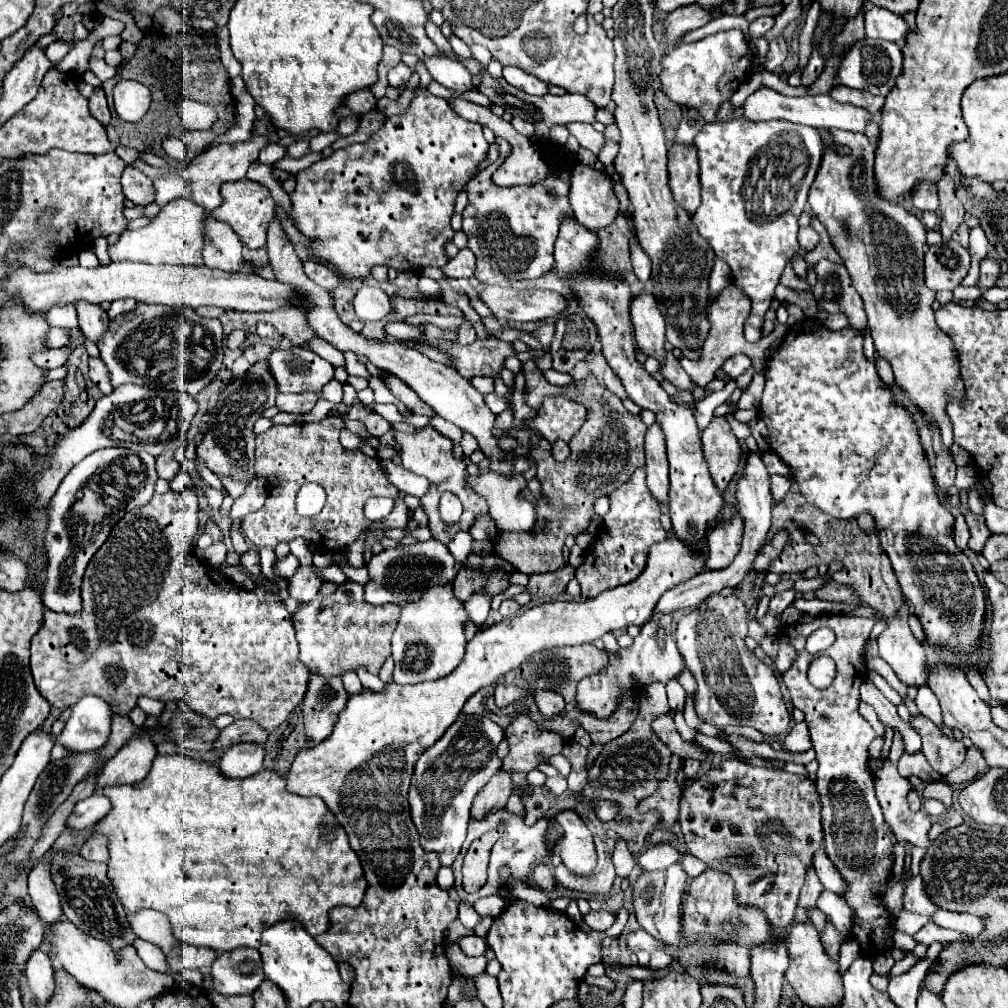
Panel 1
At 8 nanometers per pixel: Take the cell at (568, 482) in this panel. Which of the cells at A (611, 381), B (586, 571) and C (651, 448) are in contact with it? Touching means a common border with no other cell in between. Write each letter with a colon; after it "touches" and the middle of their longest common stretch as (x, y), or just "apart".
A: touches (613, 393)
B: touches (627, 479)
C: touches (643, 447)

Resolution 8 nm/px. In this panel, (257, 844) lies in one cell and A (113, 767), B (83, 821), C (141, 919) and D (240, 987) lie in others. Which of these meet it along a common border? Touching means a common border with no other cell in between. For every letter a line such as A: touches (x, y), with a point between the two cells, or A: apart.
A: touches (134, 782)
B: touches (108, 812)
C: touches (164, 915)
D: touches (238, 948)

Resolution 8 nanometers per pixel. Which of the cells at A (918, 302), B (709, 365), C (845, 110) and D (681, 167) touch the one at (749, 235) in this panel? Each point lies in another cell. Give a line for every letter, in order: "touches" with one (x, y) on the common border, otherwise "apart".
A: touches (815, 176)
B: touches (747, 315)
C: touches (781, 119)
D: touches (699, 178)

